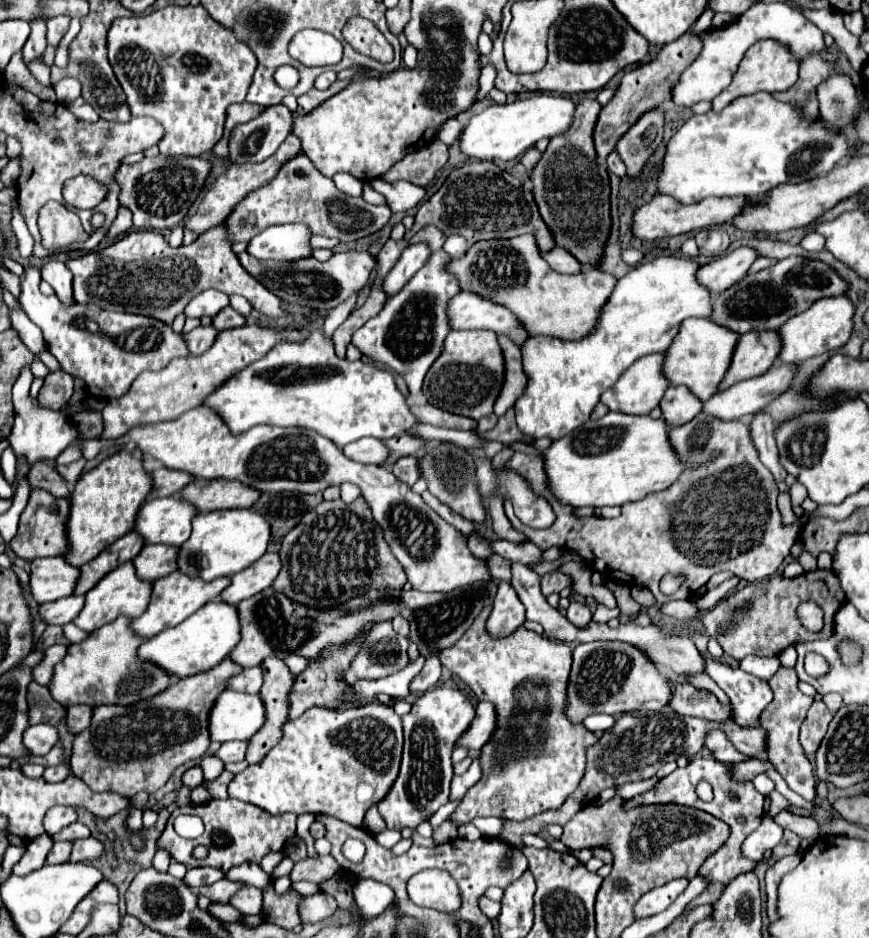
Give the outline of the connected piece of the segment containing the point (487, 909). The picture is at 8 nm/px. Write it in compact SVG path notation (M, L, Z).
M482 898L482 900L478 900L478 906L480 906L480 910L488 916L488 918L496 918L498 916L498 912L500 912L500 902L492 902L490 898Z

